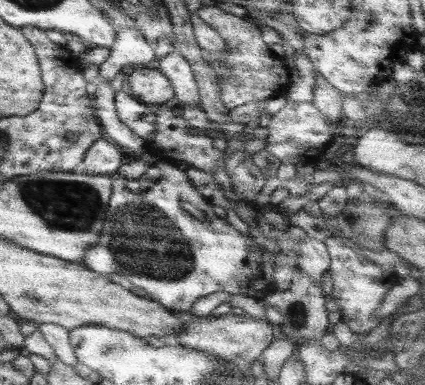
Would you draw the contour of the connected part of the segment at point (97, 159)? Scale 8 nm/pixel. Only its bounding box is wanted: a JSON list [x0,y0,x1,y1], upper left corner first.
[82,136,124,175]

